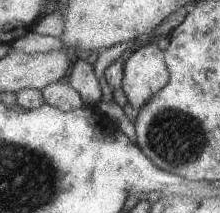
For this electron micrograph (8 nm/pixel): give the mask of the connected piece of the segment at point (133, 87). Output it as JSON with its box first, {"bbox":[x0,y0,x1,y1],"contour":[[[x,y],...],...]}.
{"bbox":[123,40,170,110],"contour":[[[154,40],[141,44],[124,63],[123,91],[133,108],[141,110],[170,83],[165,51]]]}

